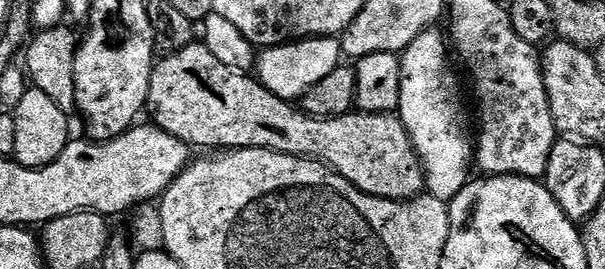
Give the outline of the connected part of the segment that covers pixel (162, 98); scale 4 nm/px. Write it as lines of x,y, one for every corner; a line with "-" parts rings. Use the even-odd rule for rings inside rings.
194,43
183,47
179,51
162,56
160,60
154,64
153,74
149,80
149,99
147,102
147,113
150,113
152,124
158,125
163,131
167,131
171,135
175,135
175,139
184,141
190,147
205,149
201,151
228,151
230,149
266,149
267,151
275,151
276,153
286,153
287,155
295,155
296,157
311,157
314,161
322,161
328,165
330,169
334,169
339,175
343,175
343,179
350,181
355,187
359,187
361,193
366,193
372,197
379,199
391,199
392,201
409,201
412,197
422,196
425,189
425,168
421,165
419,155
415,151
415,147
411,143
411,135
407,135
407,127
403,127
400,116
391,113
362,113
354,111
343,115
342,117
309,117
302,113
296,104
283,100
279,95
275,95
268,87
261,84
256,76
250,75
248,72
240,69
232,69
227,67
227,63
219,63
219,59
215,59
215,55
211,55
211,51
207,51
207,47
203,43

